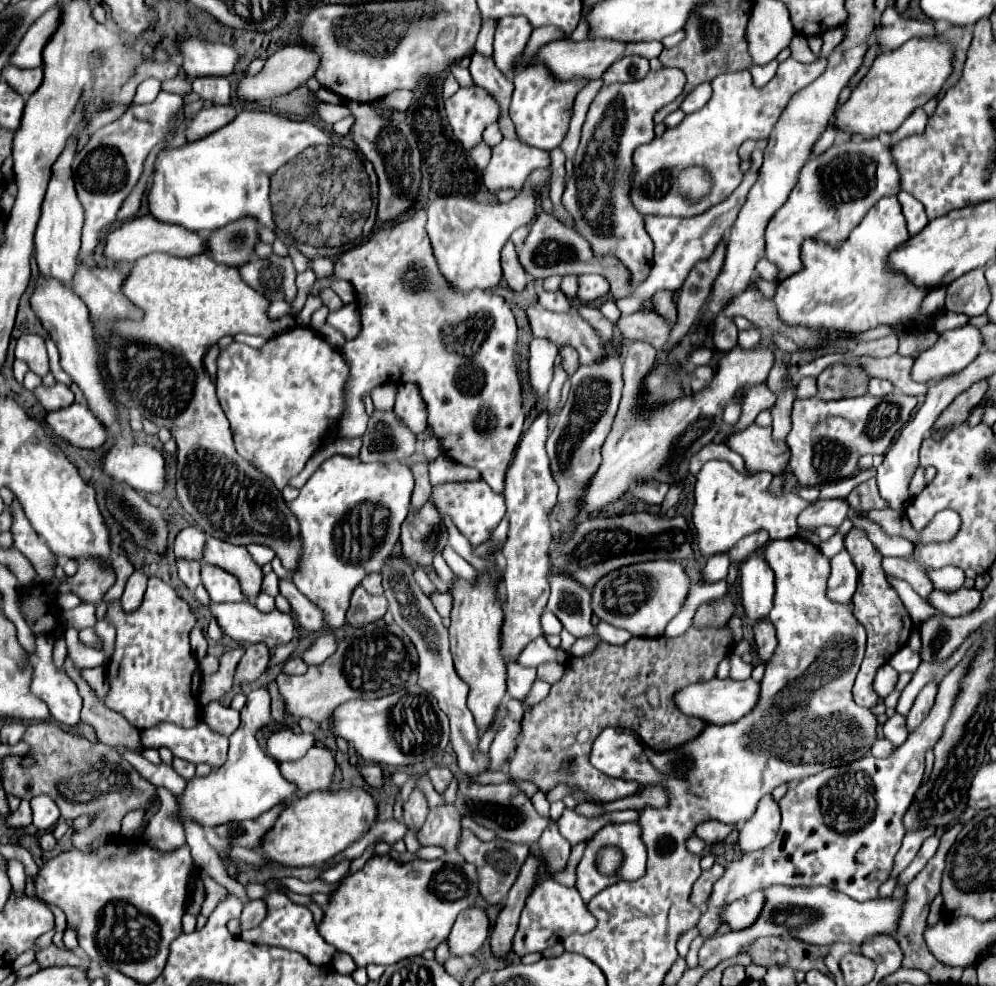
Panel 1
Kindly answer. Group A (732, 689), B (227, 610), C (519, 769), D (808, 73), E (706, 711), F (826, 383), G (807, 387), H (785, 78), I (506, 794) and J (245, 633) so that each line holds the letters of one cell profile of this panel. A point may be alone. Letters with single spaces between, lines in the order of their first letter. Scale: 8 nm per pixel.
A E
B J
C
D H
F
G
I

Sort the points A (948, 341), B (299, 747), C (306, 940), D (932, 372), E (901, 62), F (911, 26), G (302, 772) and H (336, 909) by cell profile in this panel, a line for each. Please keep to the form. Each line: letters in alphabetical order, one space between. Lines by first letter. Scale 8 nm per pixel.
A D
B
C
E
F
G
H

